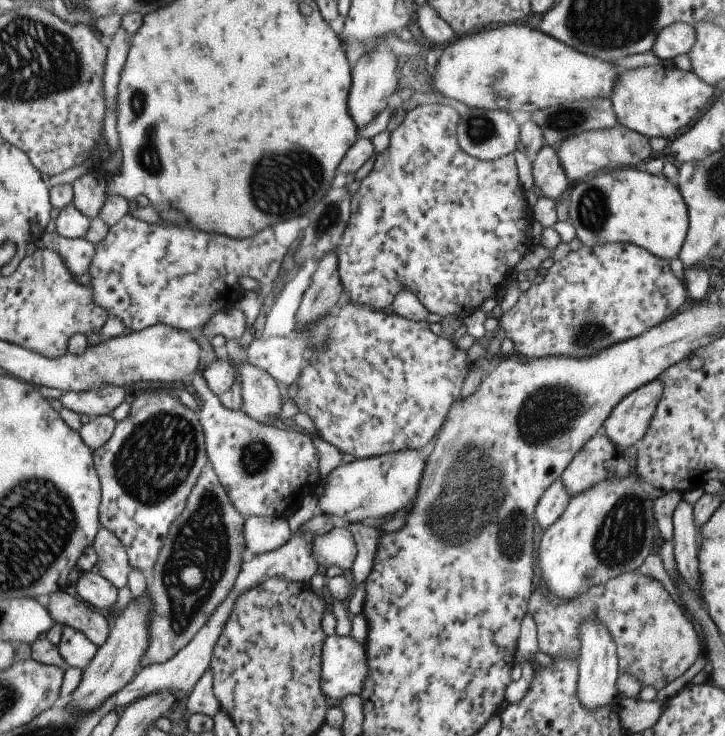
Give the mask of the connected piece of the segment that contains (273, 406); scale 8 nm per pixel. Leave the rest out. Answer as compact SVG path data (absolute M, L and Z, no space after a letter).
M246 361L239 363L237 368L241 380L241 398L237 410L255 420L257 425L282 427L277 419L281 412L281 397L273 378Z

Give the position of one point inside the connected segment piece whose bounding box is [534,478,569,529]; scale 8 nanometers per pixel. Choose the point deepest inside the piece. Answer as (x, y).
(553, 501)

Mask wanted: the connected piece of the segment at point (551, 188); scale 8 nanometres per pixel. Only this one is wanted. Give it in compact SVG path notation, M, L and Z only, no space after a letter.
M544 144L541 150L538 150L531 170L537 195L540 193L545 198L555 201L567 188L567 176L559 162L557 149L553 146Z

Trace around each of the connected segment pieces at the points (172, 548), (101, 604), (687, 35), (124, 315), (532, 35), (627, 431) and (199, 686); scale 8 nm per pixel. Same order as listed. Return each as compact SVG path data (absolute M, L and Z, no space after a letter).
M207 461L189 491L185 508L171 522L152 566L151 582L146 586L148 600L151 600L149 638L142 665L163 664L173 658L227 598L242 565L243 522Z
M81 572L74 582L77 598L100 613L105 613L117 600L118 589L99 573Z
M673 22L657 34L651 52L659 60L673 60L677 55L687 54L695 43L694 27L684 22Z
M127 214L108 228L106 236L94 244L95 252L89 262L89 288L93 294L93 304L103 308L105 314L123 322L127 330L140 331L155 324L165 324L196 336L203 324L215 314L233 309L239 300L242 288L239 276L247 276L260 286L269 287L279 272L285 247L277 243L272 226L259 230L249 238L229 238L220 234L205 234L197 228L175 225L147 224Z
M513 23L450 41L442 47L427 84L444 103L456 100L479 110L532 113L567 101L609 98L617 76L619 73L611 61L581 54L539 30Z
M656 377L626 394L611 409L603 421L603 432L607 440L613 442L619 454L623 449L635 445L643 436L649 421L653 418L661 392L663 386Z
M210 666L198 678L185 701L182 702L180 711L185 715L203 714L203 716L215 716L220 710L219 703L212 691L212 676Z

